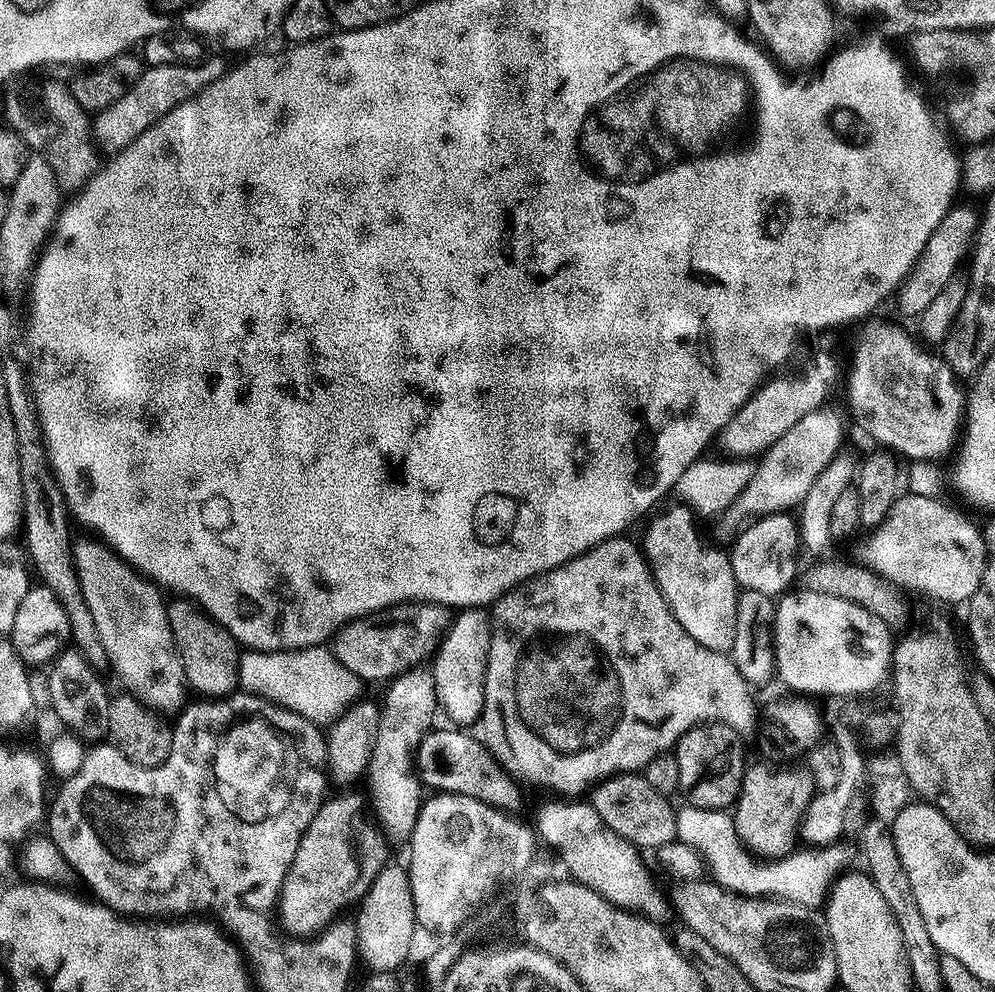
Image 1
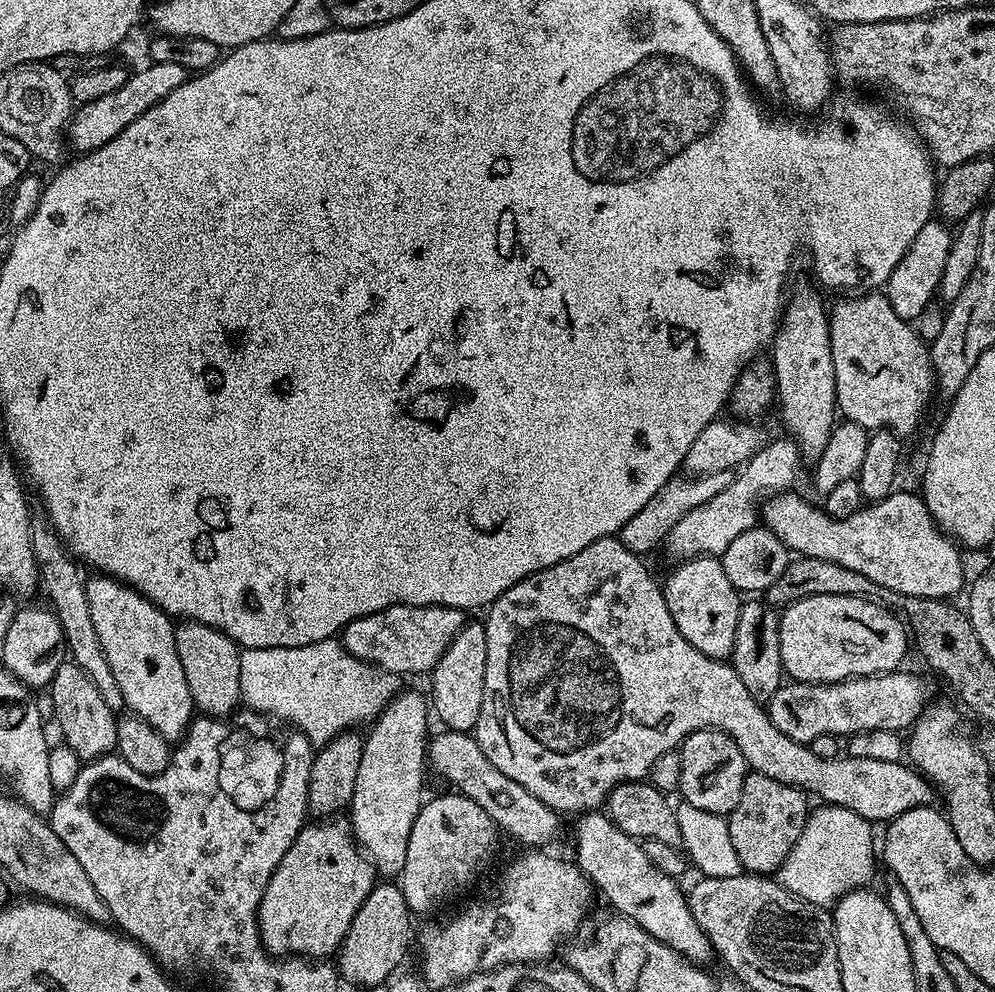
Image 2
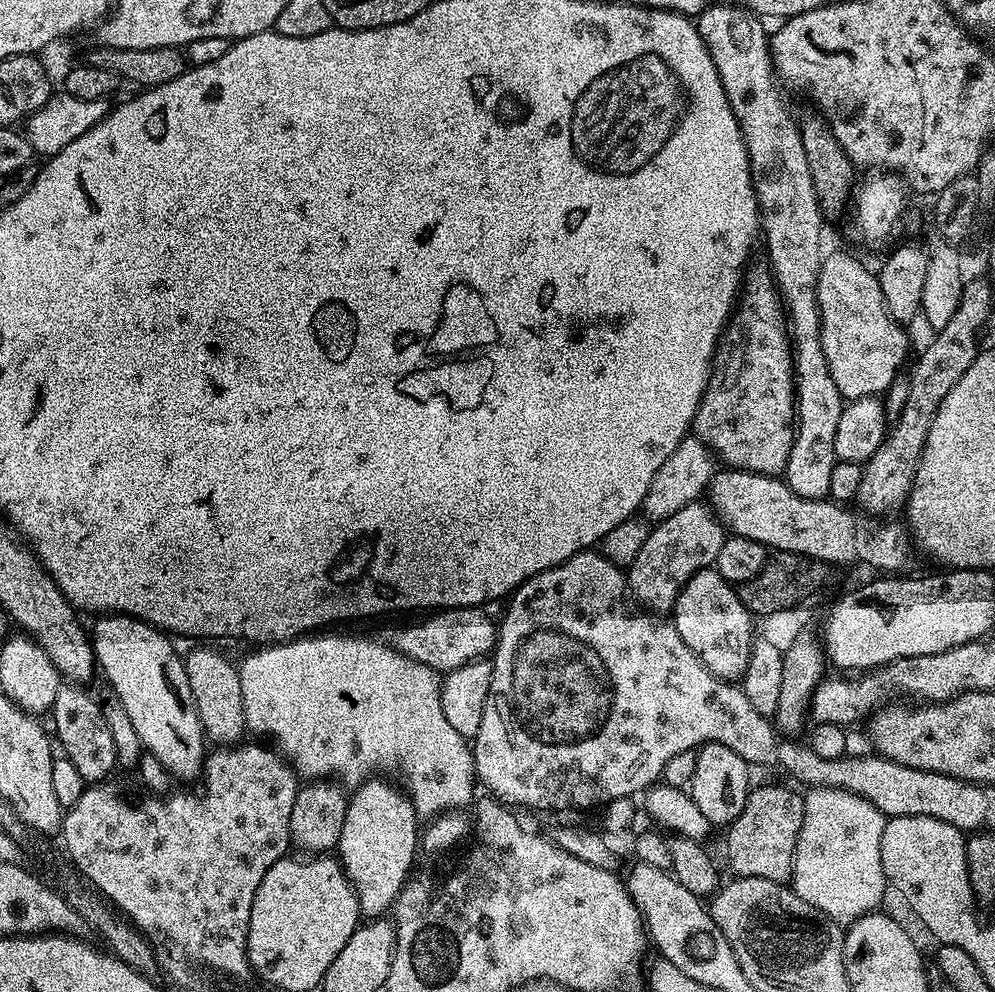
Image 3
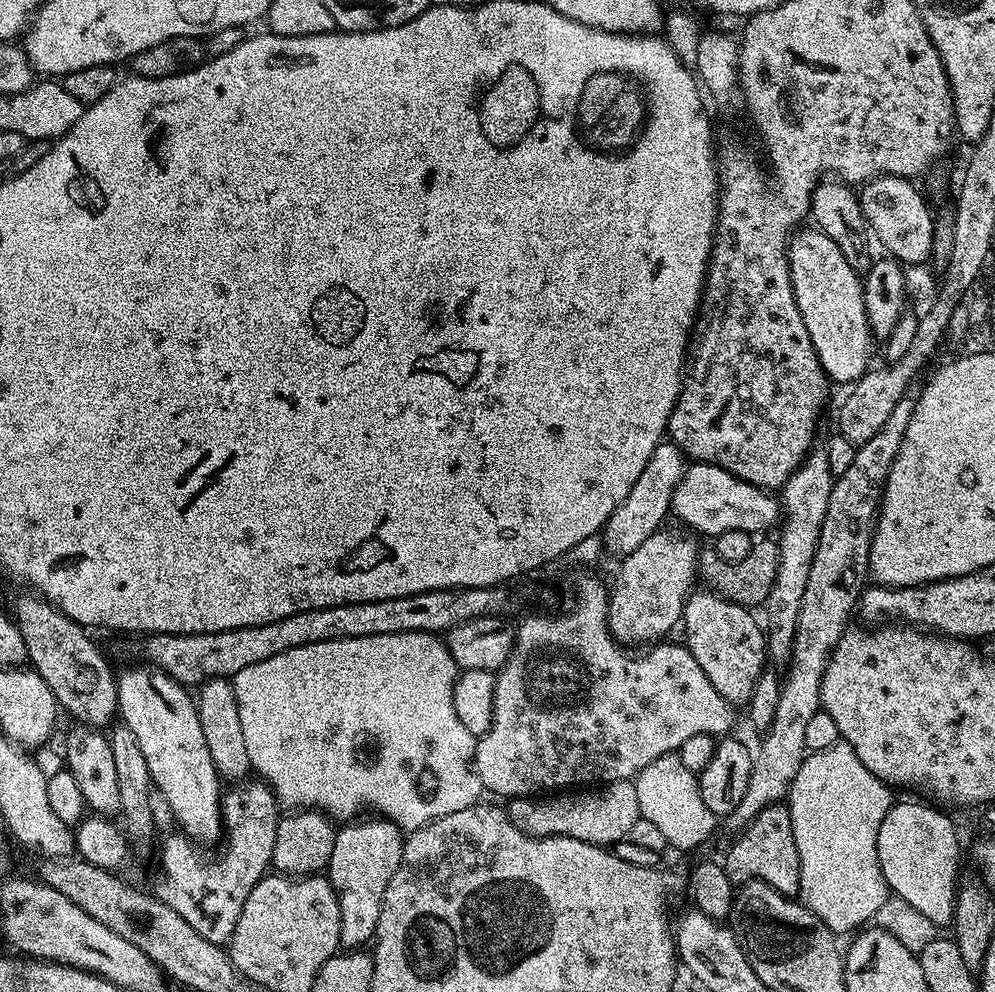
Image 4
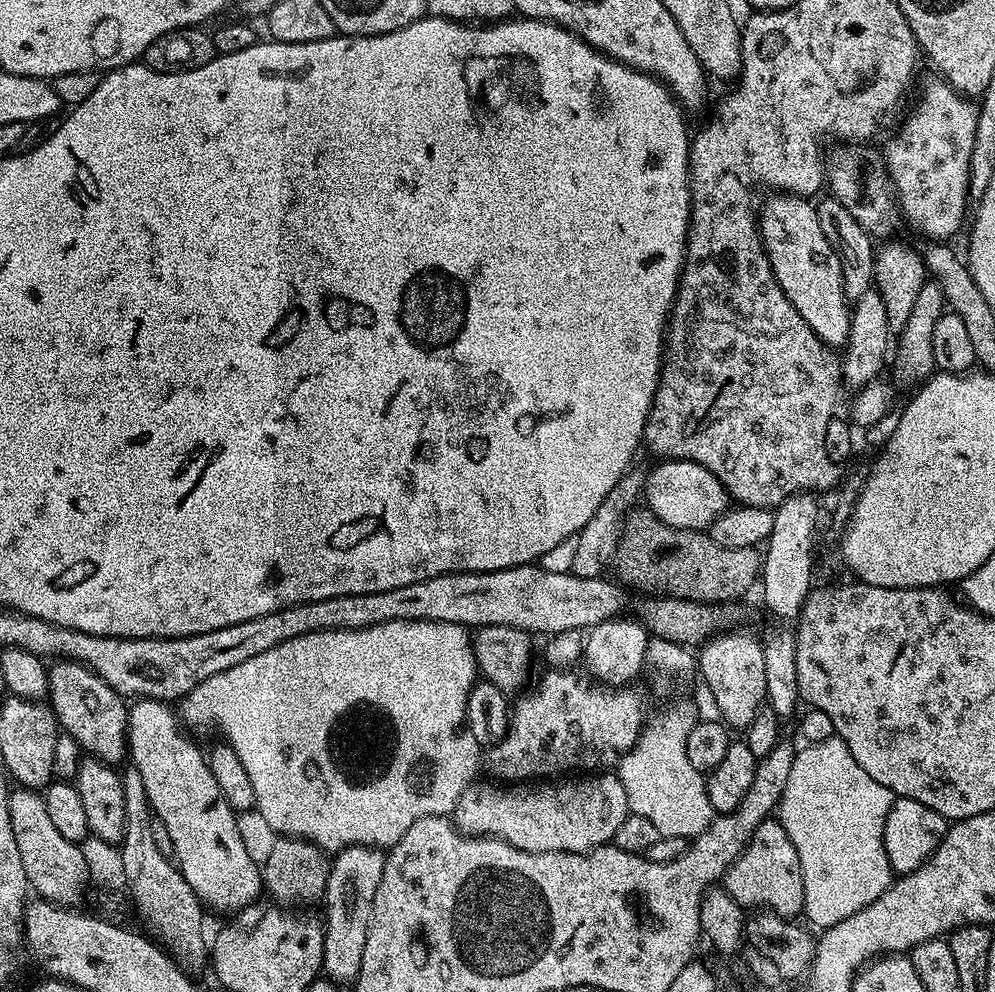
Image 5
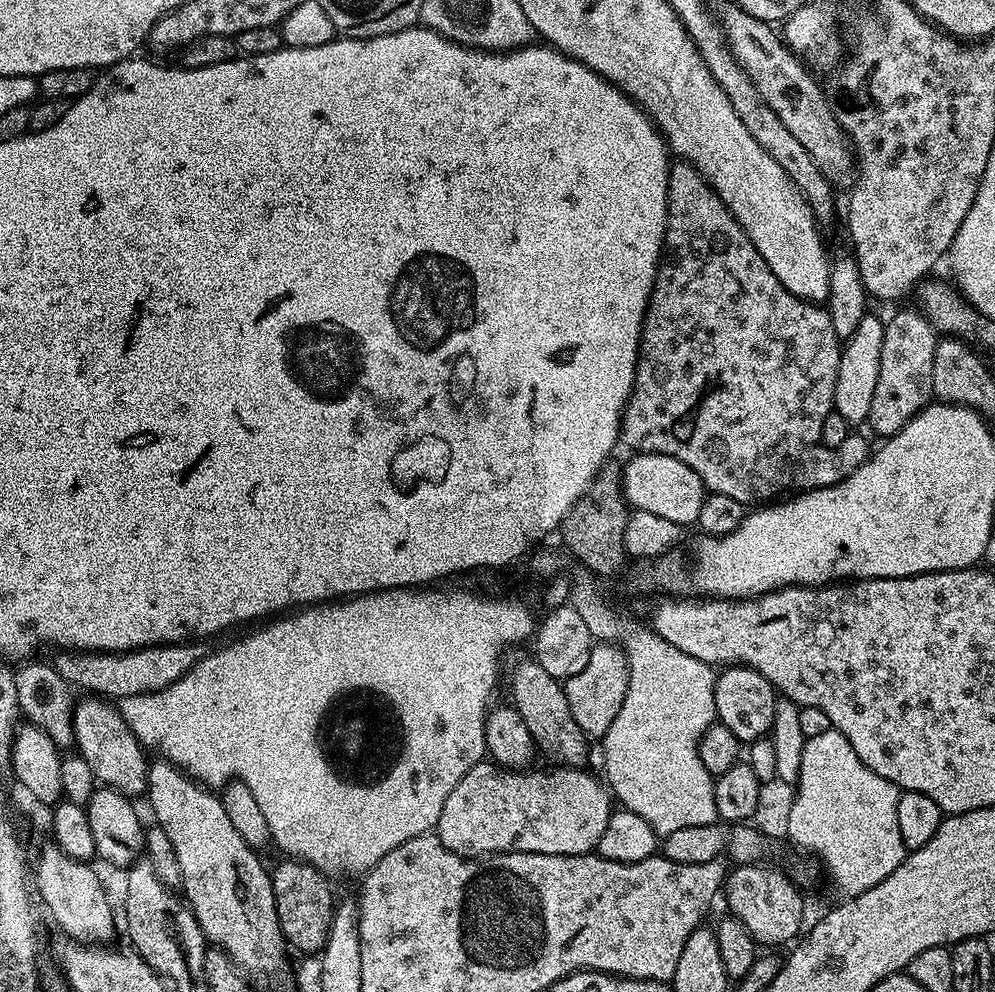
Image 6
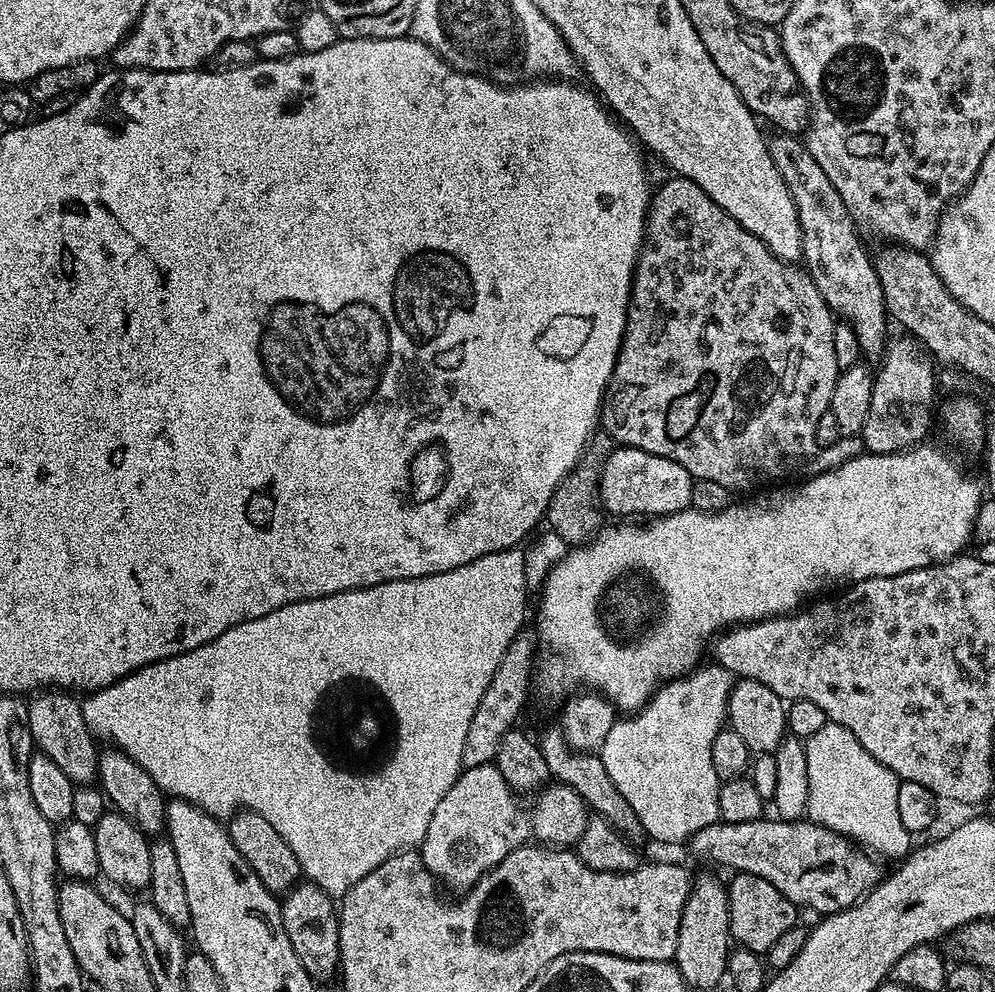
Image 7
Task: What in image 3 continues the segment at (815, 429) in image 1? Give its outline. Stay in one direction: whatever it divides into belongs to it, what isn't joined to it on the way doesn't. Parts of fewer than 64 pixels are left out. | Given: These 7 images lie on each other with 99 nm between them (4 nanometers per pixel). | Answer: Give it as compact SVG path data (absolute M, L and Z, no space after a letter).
M704 502L682 506L678 514L670 514L670 518L659 521L649 531L646 542L642 544L642 550L638 550L638 558L634 558L634 562L626 568L626 583L629 593L633 597L636 595L635 603L656 614L671 613L675 609L678 594L691 576L698 574L703 568L715 565L718 550L722 550L725 539L726 529L720 517Z

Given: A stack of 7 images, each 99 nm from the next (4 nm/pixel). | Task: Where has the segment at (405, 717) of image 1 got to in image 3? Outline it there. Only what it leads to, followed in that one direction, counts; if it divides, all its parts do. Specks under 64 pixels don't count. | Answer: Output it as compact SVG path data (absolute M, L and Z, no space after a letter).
M373 778L364 781L351 793L348 809L346 810L346 822L342 822L342 834L338 845L338 859L344 865L344 872L352 881L356 897L360 903L360 914L364 918L378 918L384 912L395 905L398 894L404 889L404 885L410 879L408 871L416 860L416 848L418 852L418 817L412 801L399 787L387 784L387 779Z

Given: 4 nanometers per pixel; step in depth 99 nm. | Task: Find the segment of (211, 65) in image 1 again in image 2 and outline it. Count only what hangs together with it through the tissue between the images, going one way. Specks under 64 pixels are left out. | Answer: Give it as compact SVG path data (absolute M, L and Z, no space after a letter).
M174 62L149 63L147 67L141 72L133 71L124 85L114 90L114 94L106 94L106 98L98 98L98 102L81 104L75 109L70 121L70 144L77 148L77 153L93 152L106 146L106 142L122 134L122 130L126 130L130 122L146 114L150 106L162 102L166 94L178 90L178 86L182 86L190 76L182 66L174 66Z

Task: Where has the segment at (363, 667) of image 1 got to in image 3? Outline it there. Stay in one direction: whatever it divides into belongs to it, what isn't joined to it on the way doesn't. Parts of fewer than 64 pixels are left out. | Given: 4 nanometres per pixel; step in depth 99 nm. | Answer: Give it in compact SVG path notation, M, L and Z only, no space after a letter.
M483 607L474 608L445 608L433 611L425 620L417 624L404 624L401 628L392 628L385 636L383 643L393 648L395 652L429 664L435 672L447 674L469 660L487 657L496 647L498 624L495 619L484 613Z

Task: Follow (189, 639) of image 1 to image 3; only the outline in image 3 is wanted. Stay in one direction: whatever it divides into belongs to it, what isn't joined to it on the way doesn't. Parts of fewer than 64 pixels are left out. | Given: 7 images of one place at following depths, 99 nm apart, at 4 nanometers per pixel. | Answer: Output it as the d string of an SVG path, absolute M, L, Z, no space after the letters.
M196 648L189 656L183 657L183 662L190 682L190 694L194 694L194 706L198 710L205 737L211 743L213 740L216 746L239 745L246 733L239 667L212 648Z

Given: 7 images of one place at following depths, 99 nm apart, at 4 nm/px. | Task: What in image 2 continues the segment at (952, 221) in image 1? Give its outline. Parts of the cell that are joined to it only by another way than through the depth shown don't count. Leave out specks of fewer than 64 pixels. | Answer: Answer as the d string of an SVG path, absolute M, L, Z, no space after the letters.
M939 219L927 220L922 230L918 230L914 242L910 242L902 262L898 262L898 266L894 268L894 274L890 274L886 295L890 306L894 306L894 314L898 314L898 318L909 322L919 321L920 316L937 297L940 279L946 269L946 260L951 253L954 237L950 230L948 233L947 227L949 228L949 225Z

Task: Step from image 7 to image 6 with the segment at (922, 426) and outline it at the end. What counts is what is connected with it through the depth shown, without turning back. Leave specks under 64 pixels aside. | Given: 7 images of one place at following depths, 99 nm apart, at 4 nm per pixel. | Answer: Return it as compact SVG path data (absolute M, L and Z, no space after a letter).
M917 309L902 310L885 321L882 350L879 354L878 381L866 421L880 438L900 432L906 422L931 403L937 339L936 330Z

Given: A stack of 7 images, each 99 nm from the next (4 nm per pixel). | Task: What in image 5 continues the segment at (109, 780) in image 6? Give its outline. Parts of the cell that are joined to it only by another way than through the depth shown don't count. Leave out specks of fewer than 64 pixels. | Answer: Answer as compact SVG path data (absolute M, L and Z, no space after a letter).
M60 658L53 664L56 665L48 668L46 696L57 724L85 748L85 753L109 762L125 759L129 710L125 697L118 695L93 668L79 660Z

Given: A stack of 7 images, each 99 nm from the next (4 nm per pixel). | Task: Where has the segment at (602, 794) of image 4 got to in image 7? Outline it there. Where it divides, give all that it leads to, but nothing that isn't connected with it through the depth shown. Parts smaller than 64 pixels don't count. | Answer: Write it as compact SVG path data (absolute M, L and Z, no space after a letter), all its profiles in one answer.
M495 763L464 768L454 786L446 790L446 798L438 802L430 830L418 848L430 874L445 889L473 888L506 854L525 847L531 836L545 836L552 846L572 846L590 819L588 803L568 784L552 782L541 788L532 808L523 808L520 800Z

